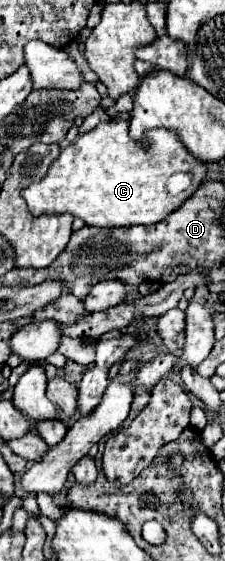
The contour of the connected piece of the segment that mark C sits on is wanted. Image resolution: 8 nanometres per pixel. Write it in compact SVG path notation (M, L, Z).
M109 120L107 124L99 124L95 130L77 134L75 142L61 150L57 160L49 166L47 174L27 186L21 194L29 206L31 216L43 214L73 214L75 218L85 220L87 226L133 226L133 224L157 224L167 214L177 210L187 198L195 194L199 184L205 178L207 166L193 158L187 148L175 138L169 130L151 130L151 144L143 148L129 136L127 120Z

